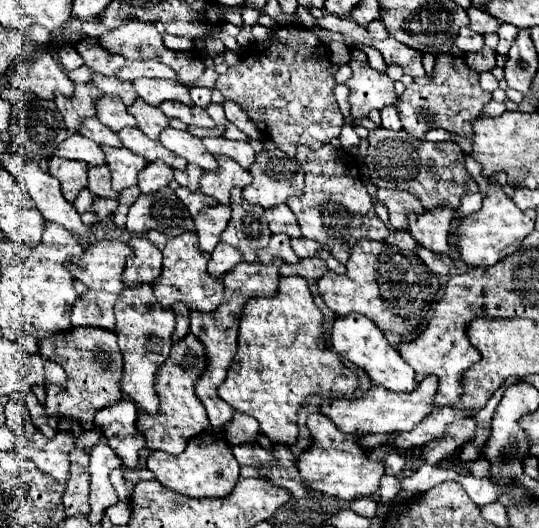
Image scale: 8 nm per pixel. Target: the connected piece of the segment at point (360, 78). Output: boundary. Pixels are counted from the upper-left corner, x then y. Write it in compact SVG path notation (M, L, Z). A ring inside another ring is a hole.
M350 58L348 66L352 68L352 78L346 82L346 86L350 88L348 102L354 118L364 118L374 108L380 110L398 102L394 80L388 78L388 74L370 68L366 60Z

